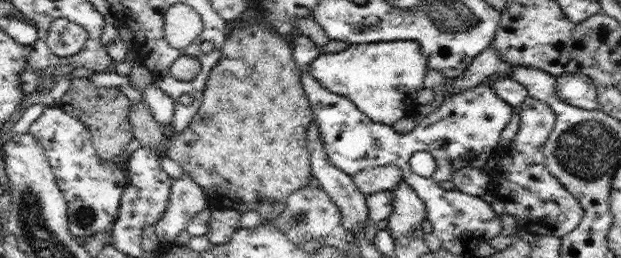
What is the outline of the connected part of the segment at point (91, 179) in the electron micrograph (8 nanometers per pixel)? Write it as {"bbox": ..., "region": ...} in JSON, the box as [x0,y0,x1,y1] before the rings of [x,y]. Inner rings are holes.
{"bbox":[29,106,127,237],"region":[[[61,106],[45,107],[41,116],[31,124],[29,133],[41,141],[55,182],[64,194],[69,232],[73,236],[89,237],[111,228],[127,186],[124,167],[102,160],[92,145],[93,139],[86,123],[70,115]]]}

